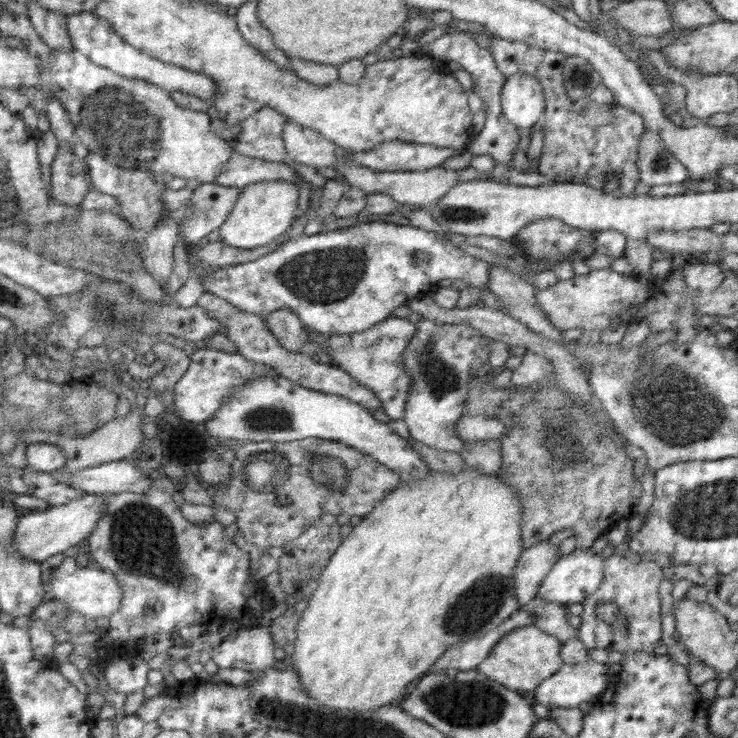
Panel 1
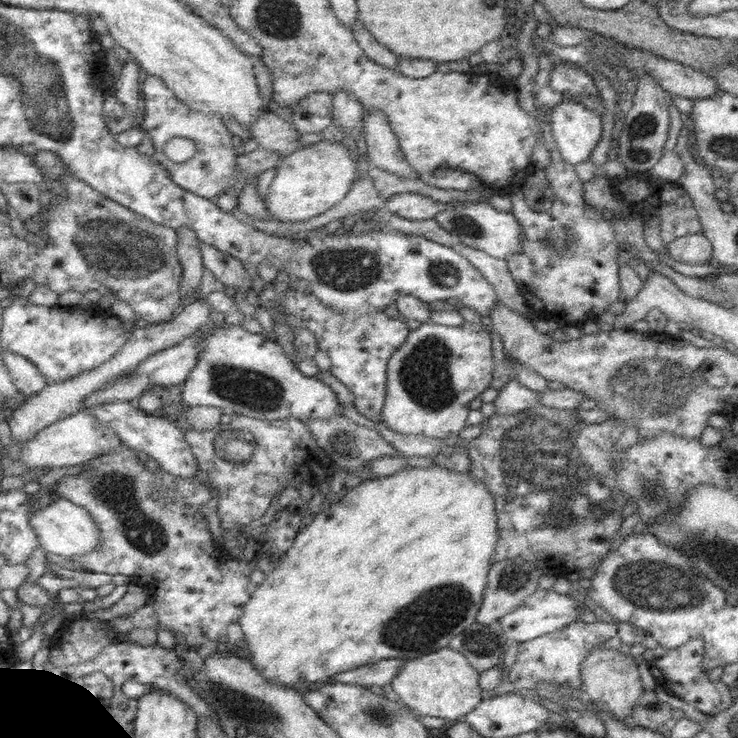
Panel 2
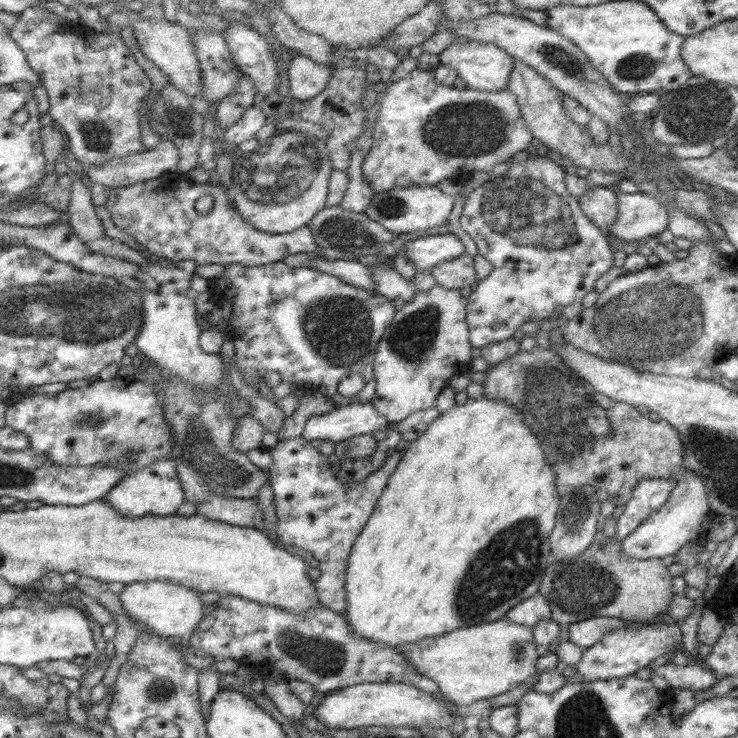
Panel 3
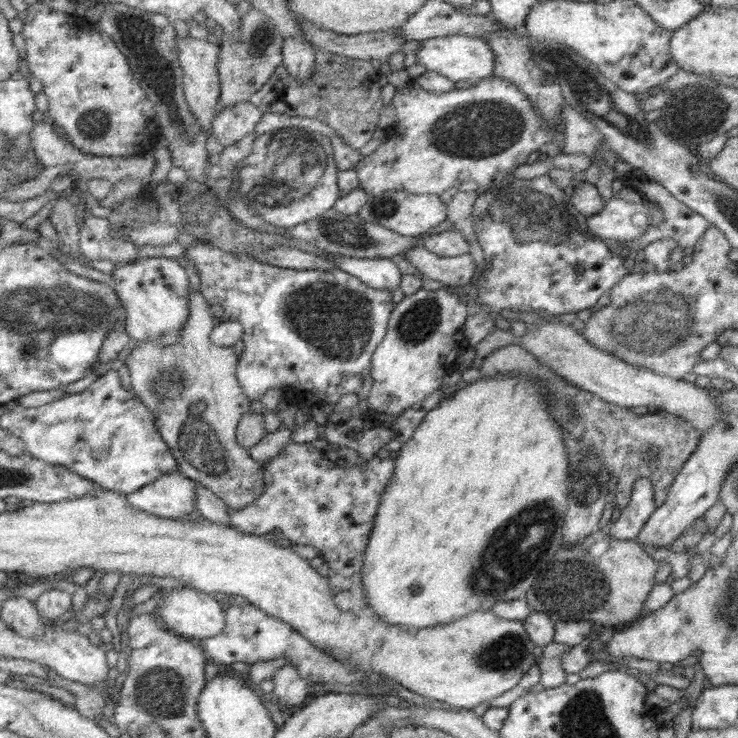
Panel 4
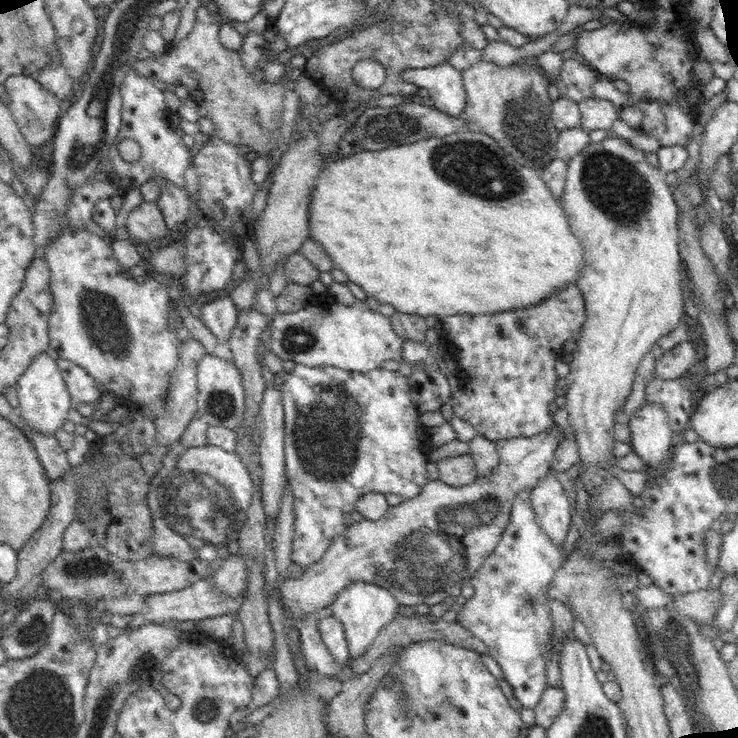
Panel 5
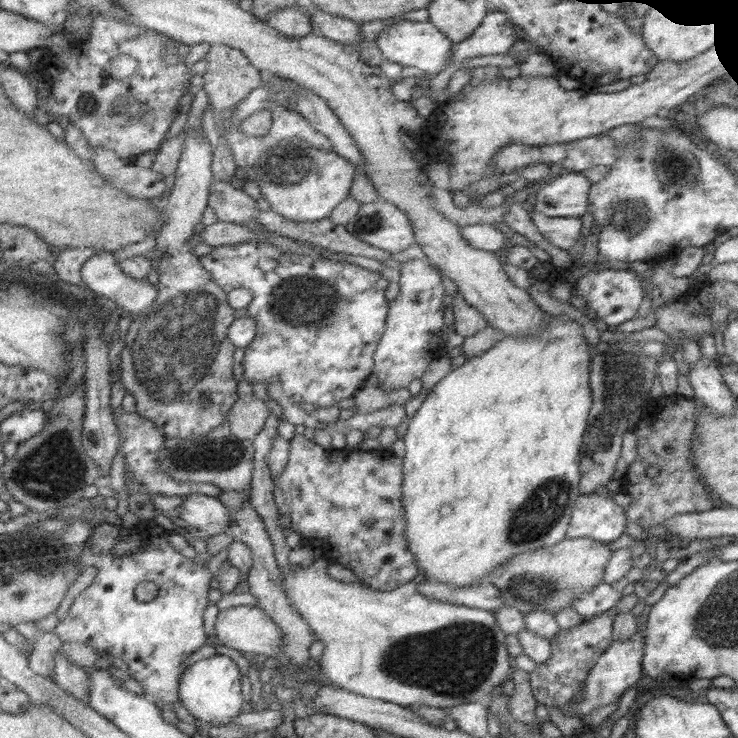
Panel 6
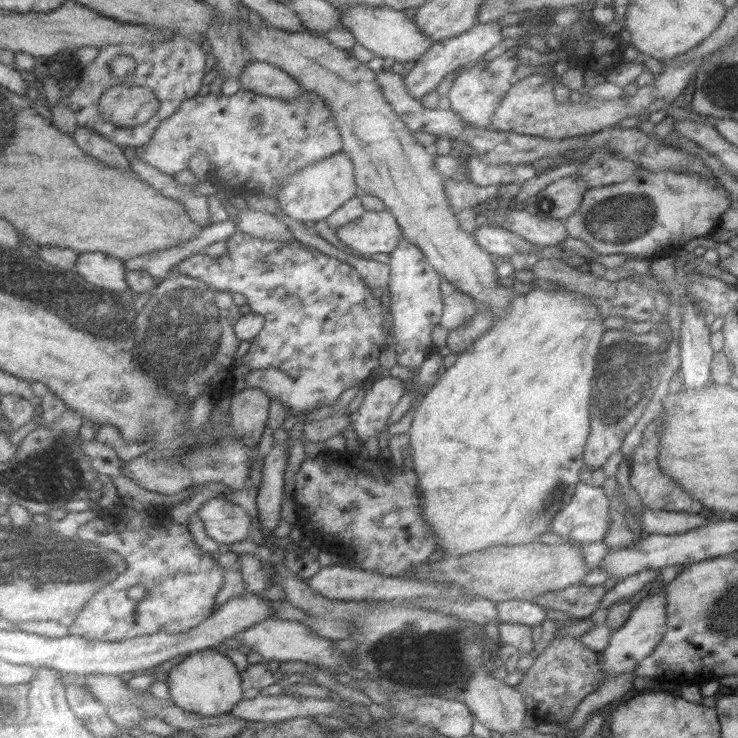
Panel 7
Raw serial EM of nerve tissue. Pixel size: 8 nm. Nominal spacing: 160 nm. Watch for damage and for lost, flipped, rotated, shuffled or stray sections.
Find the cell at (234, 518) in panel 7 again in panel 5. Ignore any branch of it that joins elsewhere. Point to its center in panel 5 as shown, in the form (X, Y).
(550, 501)

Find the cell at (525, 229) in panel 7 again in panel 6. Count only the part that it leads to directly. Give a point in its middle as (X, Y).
(561, 232)

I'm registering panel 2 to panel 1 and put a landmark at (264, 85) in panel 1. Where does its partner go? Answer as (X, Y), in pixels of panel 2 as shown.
(335, 68)

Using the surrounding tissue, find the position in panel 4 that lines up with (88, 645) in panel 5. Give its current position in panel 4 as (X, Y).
(185, 21)

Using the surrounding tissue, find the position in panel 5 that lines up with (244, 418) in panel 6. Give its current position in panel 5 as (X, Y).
(452, 475)

